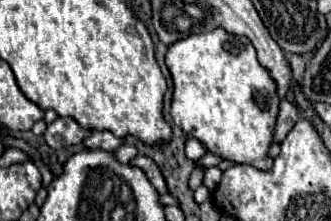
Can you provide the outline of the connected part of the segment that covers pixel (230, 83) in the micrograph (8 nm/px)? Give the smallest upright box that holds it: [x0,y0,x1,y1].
[165,28,281,172]

